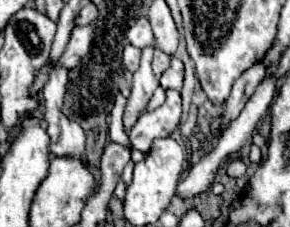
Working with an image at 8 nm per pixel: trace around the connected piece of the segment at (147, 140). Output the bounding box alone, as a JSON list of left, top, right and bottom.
[128,89,182,153]

